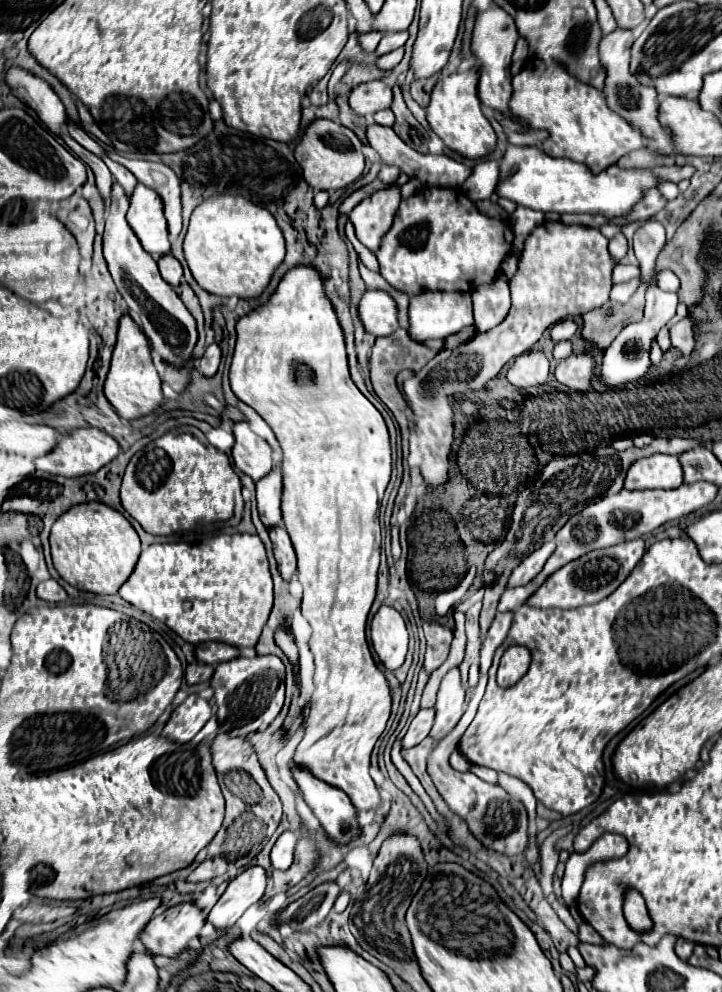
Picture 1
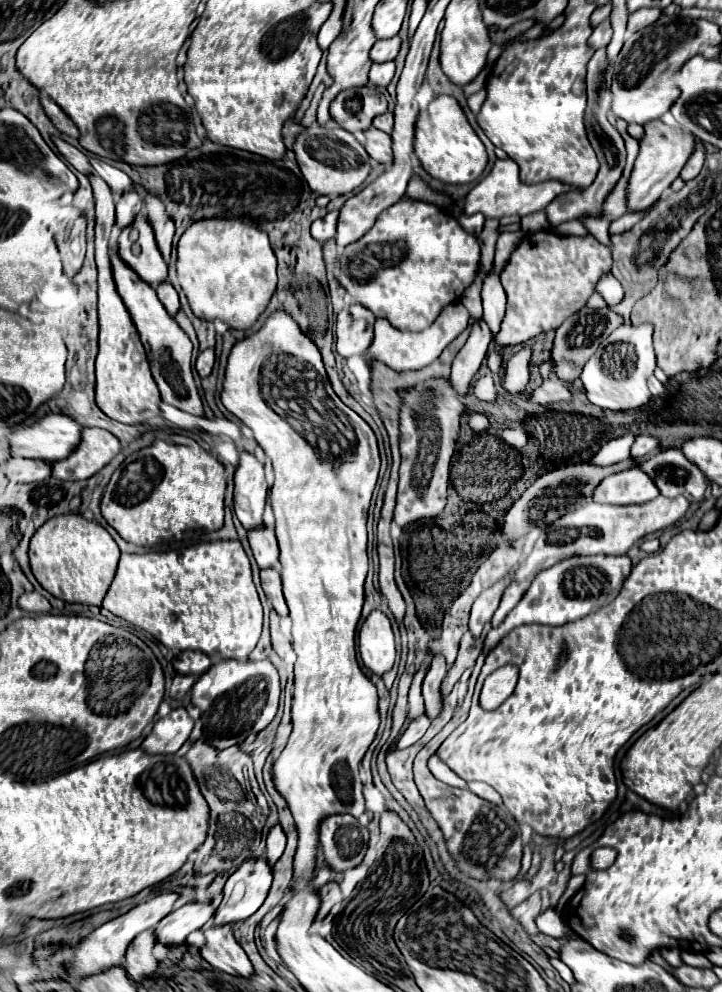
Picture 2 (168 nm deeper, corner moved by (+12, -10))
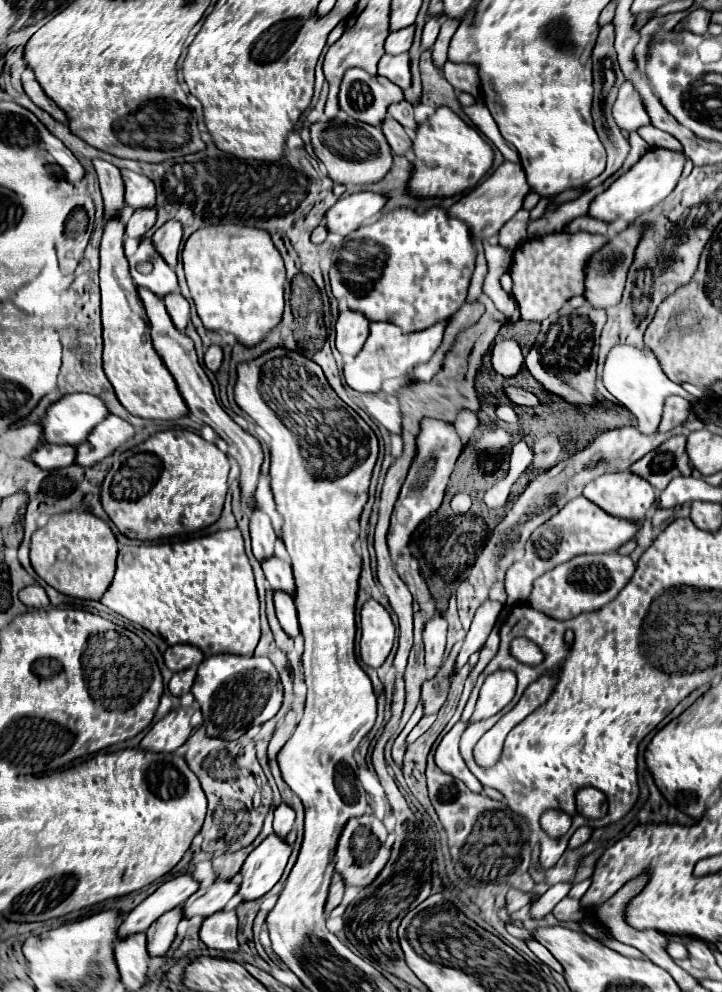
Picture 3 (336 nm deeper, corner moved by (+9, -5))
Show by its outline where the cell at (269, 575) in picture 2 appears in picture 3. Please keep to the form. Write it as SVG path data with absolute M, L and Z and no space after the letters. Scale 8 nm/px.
M274 592L274 604L276 604L276 616L278 616L278 622L282 624L282 630L290 638L300 636L300 624L298 624L296 604L292 596L286 596L284 592Z

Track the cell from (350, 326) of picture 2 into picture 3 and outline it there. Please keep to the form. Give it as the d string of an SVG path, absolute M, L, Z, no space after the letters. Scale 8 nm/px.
M340 310L336 320L336 350L342 356L356 356L362 350L362 344L368 336L368 320L360 312Z

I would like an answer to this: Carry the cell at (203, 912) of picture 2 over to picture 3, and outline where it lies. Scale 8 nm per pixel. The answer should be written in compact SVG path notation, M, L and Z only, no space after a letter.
M216 880L212 886L200 888L184 904L186 918L192 918L192 916L206 918L214 912L220 912L236 892L238 892L238 884L234 880Z

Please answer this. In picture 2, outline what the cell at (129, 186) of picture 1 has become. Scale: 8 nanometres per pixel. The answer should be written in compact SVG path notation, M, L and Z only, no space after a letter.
M125 191L115 205L115 221L117 227L123 229L127 223L131 223L135 219L135 213L139 213L143 209L143 201L135 191Z

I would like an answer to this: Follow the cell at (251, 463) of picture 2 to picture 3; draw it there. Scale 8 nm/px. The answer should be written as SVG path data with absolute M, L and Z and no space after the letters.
M250 512L250 534L252 534L252 552L258 562L264 562L266 558L274 556L274 542L276 534L270 526L270 518L260 512Z

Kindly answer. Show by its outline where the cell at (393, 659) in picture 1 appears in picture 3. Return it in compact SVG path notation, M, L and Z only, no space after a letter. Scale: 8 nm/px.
M366 600L360 610L360 658L366 666L380 668L392 650L394 624L386 608L376 600Z

